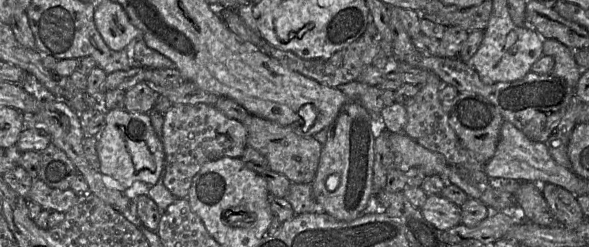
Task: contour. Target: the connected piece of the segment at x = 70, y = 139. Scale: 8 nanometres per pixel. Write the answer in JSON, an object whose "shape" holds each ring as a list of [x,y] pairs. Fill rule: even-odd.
{"shape":[[[52,97],[45,98],[41,101],[40,110],[35,114],[28,115],[26,117],[26,123],[31,126],[46,129],[50,132],[52,142],[67,154],[78,173],[86,179],[91,194],[97,196],[119,212],[126,210],[131,203],[130,199],[124,192],[109,189],[104,183],[103,175],[90,165],[85,156],[83,147],[85,134],[83,130],[83,121],[80,115],[68,103],[61,99]]]}

